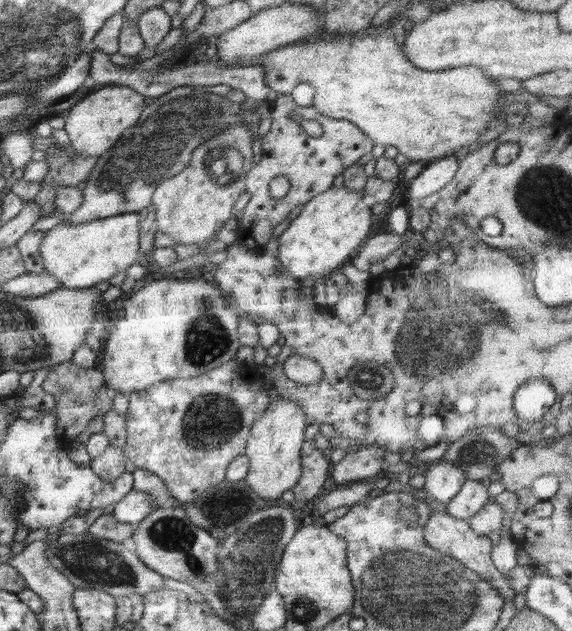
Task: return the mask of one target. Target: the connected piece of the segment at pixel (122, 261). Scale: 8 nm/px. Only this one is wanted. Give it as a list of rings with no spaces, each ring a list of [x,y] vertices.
[[[138,213],[114,215],[82,224],[72,224],[64,219],[45,233],[40,244],[40,255],[45,271],[55,275],[61,287],[71,290],[90,288],[125,271],[139,258]]]

